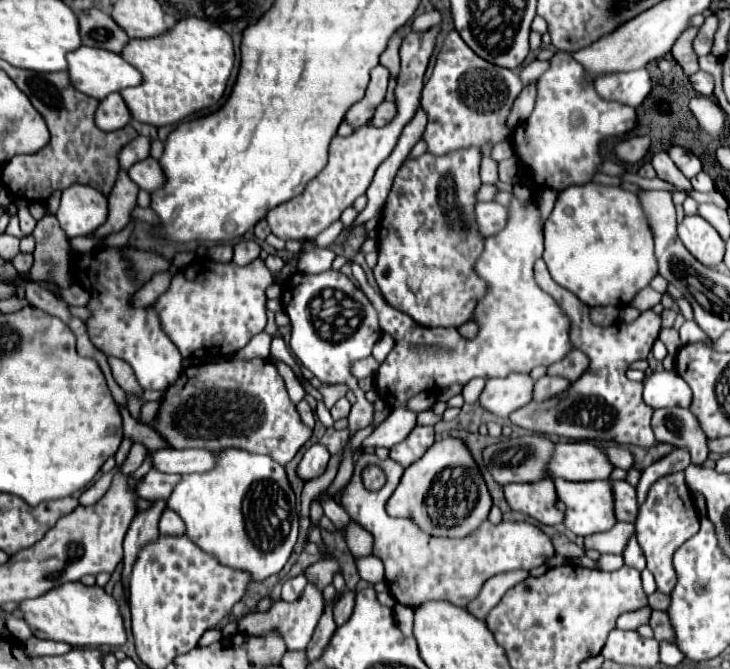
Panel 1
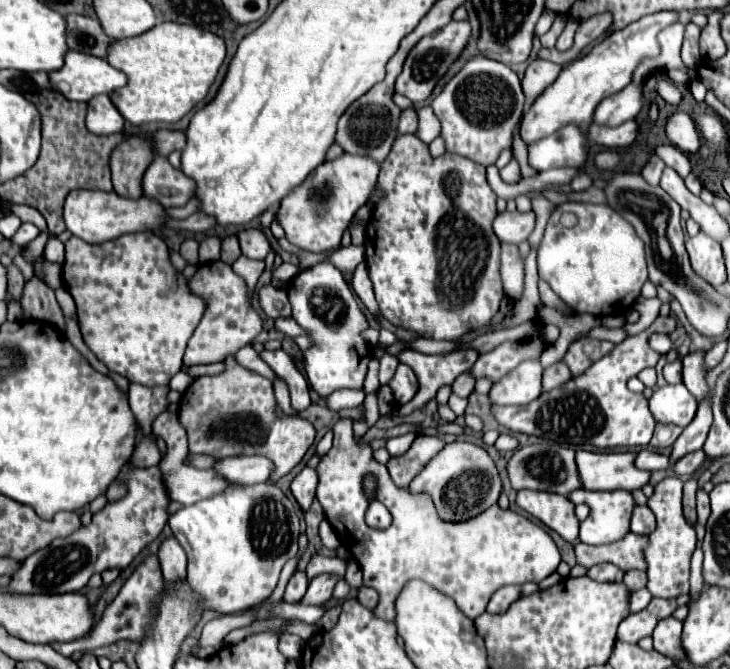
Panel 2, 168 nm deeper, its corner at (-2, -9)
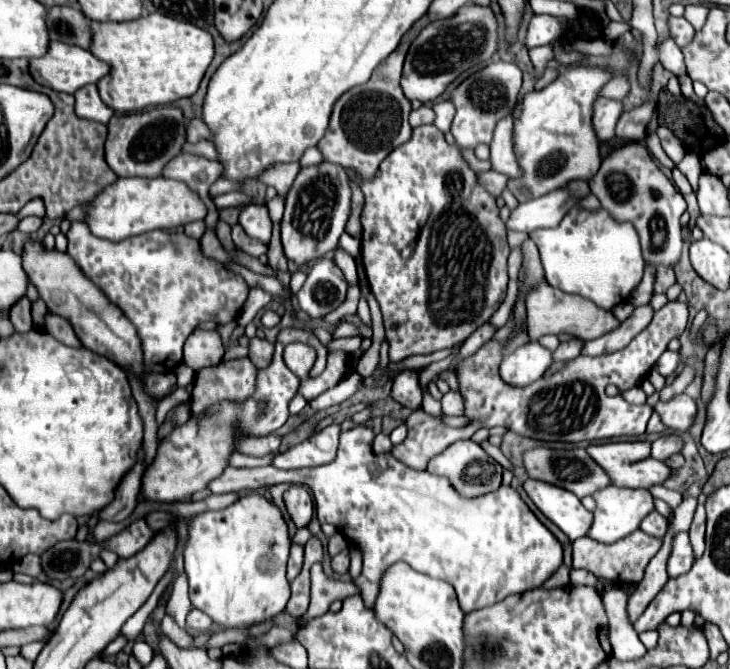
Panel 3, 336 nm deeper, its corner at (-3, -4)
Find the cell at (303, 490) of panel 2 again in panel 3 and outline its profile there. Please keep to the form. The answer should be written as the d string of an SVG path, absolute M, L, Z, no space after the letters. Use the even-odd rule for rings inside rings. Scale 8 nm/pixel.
M291 485L289 491L285 491L283 495L287 511L293 519L293 523L301 529L307 527L307 523L311 521L313 515L313 499L309 495L309 491L303 485Z

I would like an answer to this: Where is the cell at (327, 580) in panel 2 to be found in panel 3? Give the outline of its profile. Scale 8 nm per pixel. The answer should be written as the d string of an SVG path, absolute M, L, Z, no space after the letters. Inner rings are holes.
M343 549L331 559L331 569L337 575L345 575L349 571L349 549Z

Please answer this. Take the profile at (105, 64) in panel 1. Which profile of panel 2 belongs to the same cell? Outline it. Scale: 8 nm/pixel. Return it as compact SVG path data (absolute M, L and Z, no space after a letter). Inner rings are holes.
M72 50L66 54L64 66L48 76L54 90L60 90L60 94L76 102L88 102L92 96L108 94L128 82L128 78L120 70L112 68L104 58L92 58L90 54Z

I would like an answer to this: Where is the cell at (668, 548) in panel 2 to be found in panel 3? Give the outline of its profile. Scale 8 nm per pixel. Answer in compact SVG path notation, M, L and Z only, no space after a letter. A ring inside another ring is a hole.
M677 531L673 535L673 547L671 547L671 555L667 561L667 573L669 577L679 577L683 573L687 573L691 569L695 561L691 543L689 543L689 533L687 531Z

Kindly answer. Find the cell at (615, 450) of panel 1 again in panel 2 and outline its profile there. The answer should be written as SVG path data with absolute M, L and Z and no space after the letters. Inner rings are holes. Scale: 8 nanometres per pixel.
M640 450L638 452L638 458L636 458L636 468L642 468L642 470L666 470L670 468L670 460L668 456L664 454L658 454L656 450Z

